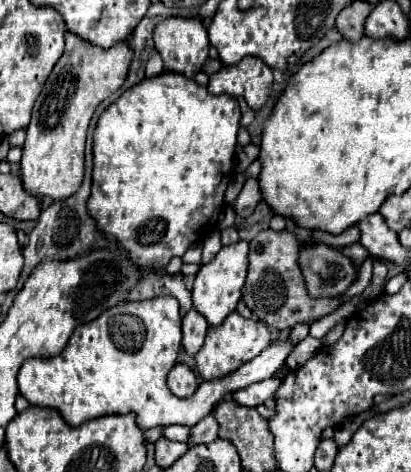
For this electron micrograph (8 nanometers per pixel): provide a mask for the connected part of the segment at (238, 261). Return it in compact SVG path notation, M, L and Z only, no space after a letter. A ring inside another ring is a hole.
M239 240L235 244L223 246L219 254L201 270L197 272L195 284L193 284L193 308L201 312L211 326L217 326L225 320L227 314L231 314L241 298L241 288L245 284L249 266L249 244L245 240Z

